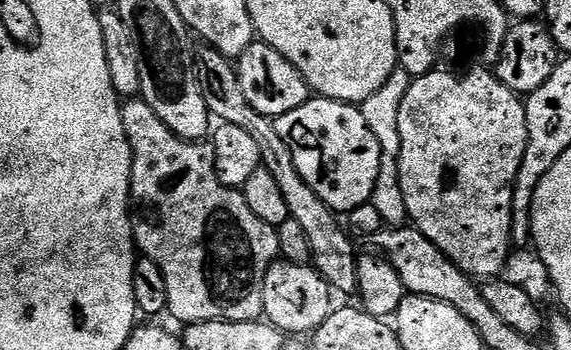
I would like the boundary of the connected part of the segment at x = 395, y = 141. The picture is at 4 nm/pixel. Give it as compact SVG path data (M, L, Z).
M398 67L393 71L383 87L377 90L360 106L364 120L367 121L368 128L375 135L375 139L380 145L380 171L376 179L376 187L373 190L371 202L381 215L384 224L390 226L400 226L406 222L406 202L403 199L402 185L399 181L398 157L399 149L402 145L401 134L399 133L399 108L403 97L406 96L407 89L410 88L413 77L406 70Z

